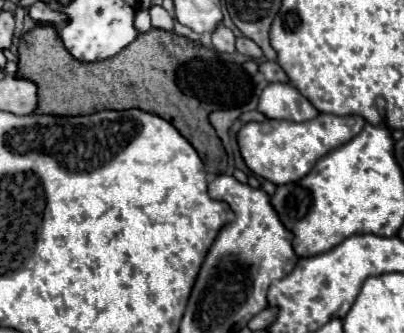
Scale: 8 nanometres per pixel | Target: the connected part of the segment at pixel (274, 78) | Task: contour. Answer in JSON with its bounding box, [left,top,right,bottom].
[259,62,289,82]

